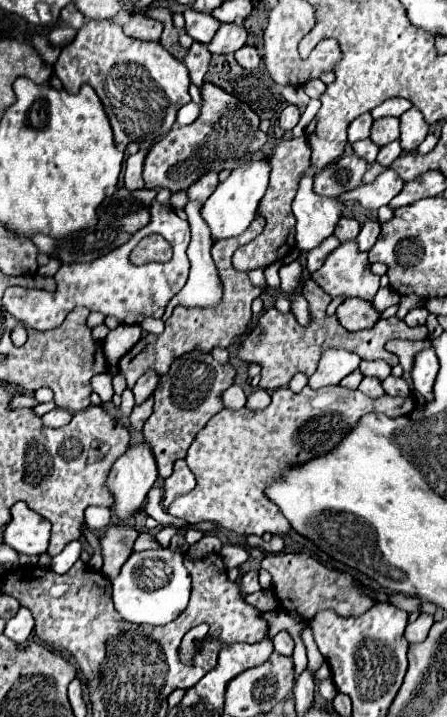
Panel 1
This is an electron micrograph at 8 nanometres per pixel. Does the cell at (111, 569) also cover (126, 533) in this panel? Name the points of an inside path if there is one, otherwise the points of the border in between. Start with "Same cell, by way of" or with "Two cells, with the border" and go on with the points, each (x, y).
Same cell, by way of (109, 547)

